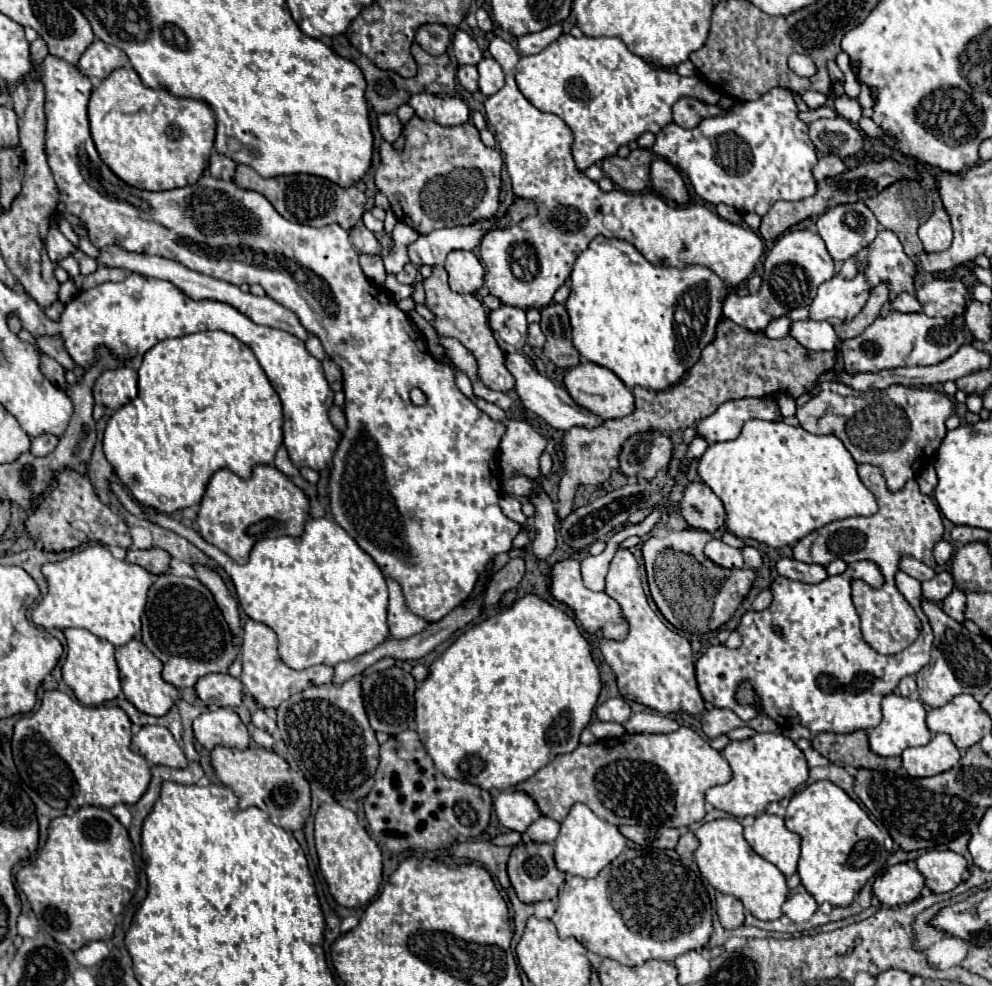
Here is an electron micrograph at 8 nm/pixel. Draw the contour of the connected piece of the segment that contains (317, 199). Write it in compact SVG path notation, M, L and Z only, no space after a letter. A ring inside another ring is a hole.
M238 165L234 183L240 189L250 189L250 191L262 193L284 219L302 223L302 225L310 225L310 227L324 227L330 223L338 223L342 229L348 231L360 221L360 217L364 213L364 205L366 205L366 195L358 187L354 187L354 185L340 187L318 175L280 175L280 177L264 179L252 167Z

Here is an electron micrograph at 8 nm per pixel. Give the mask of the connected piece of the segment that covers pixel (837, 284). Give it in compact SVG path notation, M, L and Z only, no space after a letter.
M836 275L818 287L818 293L808 307L808 319L824 319L830 325L852 321L864 307L868 295L870 287L862 275L852 281L846 281Z

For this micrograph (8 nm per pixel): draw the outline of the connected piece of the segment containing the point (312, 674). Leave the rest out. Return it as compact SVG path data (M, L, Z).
M248 619L246 625L244 625L244 633L242 633L242 657L240 659L242 659L242 665L244 665L244 671L242 671L242 677L240 677L242 685L256 699L258 705L272 707L272 709L276 709L290 695L300 693L306 687L330 683L332 675L334 675L332 667L328 667L328 665L316 665L316 667L308 667L308 669L302 669L302 671L294 671L288 665L284 665L284 661L278 655L276 633L268 625L256 623L252 619Z

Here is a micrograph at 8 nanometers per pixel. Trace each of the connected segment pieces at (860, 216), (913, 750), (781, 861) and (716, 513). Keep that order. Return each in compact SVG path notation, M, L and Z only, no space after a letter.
M862 203L830 207L816 223L834 261L846 261L870 245L878 231L874 213Z
M944 733L934 735L924 747L910 747L902 753L902 767L910 777L932 777L950 771L958 761L960 751Z
M768 813L758 815L754 825L746 827L744 839L762 859L776 865L786 879L790 879L796 873L800 837L786 829L782 817Z
M690 481L678 501L680 515L696 531L718 531L724 527L724 505L720 497L702 481Z

